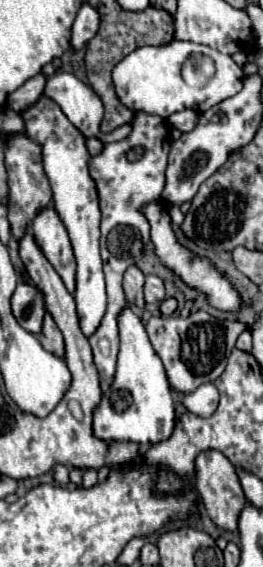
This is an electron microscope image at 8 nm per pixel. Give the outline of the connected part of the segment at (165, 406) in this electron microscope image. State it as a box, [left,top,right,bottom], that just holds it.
[93,305,175,447]

